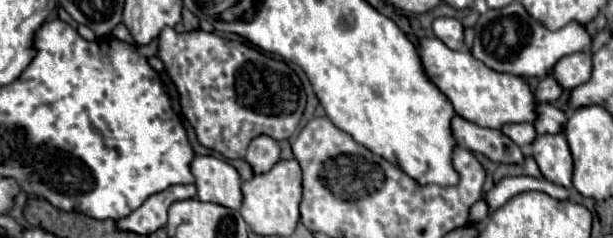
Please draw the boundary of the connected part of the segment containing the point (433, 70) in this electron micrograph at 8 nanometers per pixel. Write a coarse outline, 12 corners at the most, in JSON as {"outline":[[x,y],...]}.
{"outline":[[421,39],[427,77],[463,119],[491,129],[537,121],[523,77]]}

